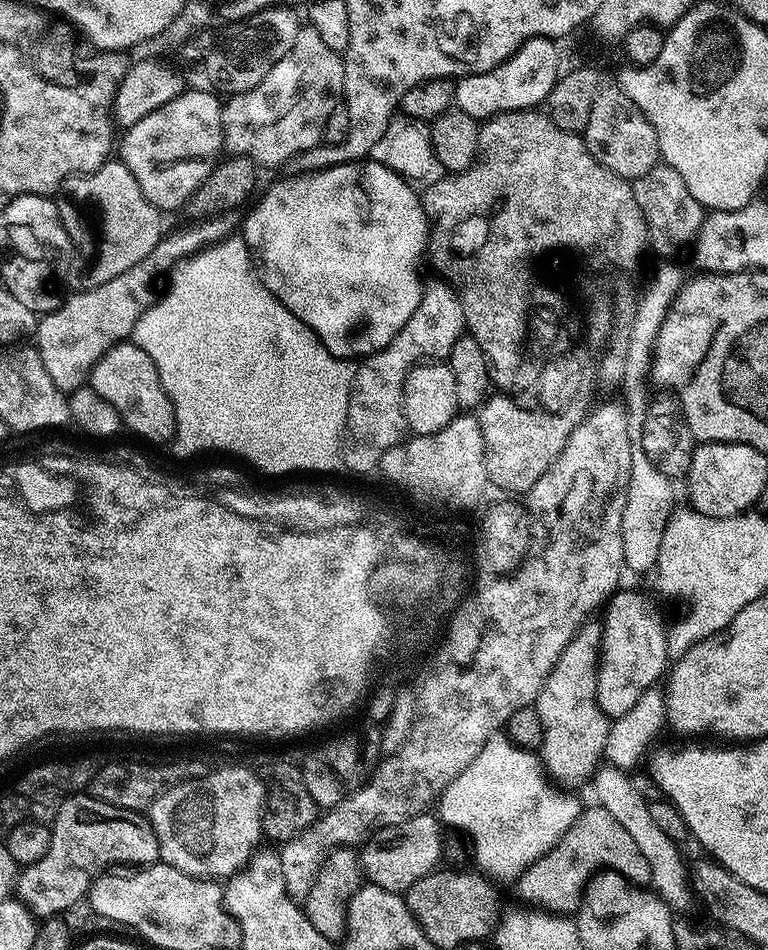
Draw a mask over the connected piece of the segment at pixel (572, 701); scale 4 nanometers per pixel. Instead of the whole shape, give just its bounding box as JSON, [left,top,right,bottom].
[534,623,610,790]

